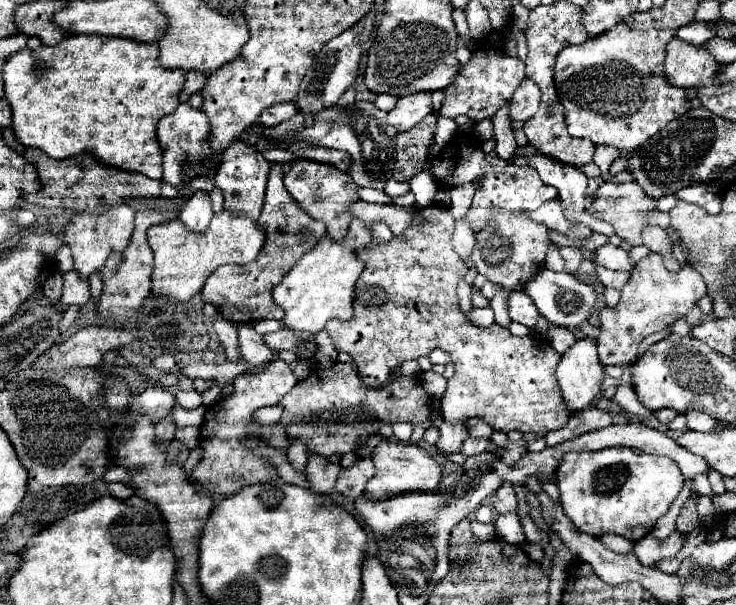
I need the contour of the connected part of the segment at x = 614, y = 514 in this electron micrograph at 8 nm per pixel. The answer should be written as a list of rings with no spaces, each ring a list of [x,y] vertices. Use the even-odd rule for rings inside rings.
[[[607,447],[589,453],[565,453],[557,465],[555,483],[561,493],[563,511],[579,531],[597,539],[603,533],[613,533],[629,541],[639,541],[641,537],[649,535],[655,521],[669,511],[671,503],[683,489],[685,477],[681,475],[675,461],[671,461],[669,457],[647,455],[643,451],[635,451],[633,447]]]

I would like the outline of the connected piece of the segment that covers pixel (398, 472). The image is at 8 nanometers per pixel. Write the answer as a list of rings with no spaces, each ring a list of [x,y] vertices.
[[[383,439],[375,451],[373,451],[373,463],[375,463],[375,477],[367,483],[365,495],[371,501],[387,501],[395,495],[403,493],[415,493],[415,491],[437,491],[441,483],[441,463],[433,459],[425,449],[413,443],[399,443],[395,439]]]

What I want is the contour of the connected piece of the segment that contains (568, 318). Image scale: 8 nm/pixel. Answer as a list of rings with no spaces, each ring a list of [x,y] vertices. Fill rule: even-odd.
[[[543,269],[539,273],[539,277],[533,277],[527,287],[525,287],[525,293],[533,299],[535,307],[539,309],[539,313],[553,325],[559,325],[559,327],[567,327],[567,329],[575,329],[579,327],[581,323],[585,323],[591,313],[595,311],[597,307],[597,293],[591,285],[585,285],[585,283],[579,283],[575,277],[571,277],[569,273],[555,273],[555,271],[549,271],[549,269]]]

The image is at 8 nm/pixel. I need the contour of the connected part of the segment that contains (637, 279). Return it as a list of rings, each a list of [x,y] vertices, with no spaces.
[[[649,253],[647,257],[643,257],[635,265],[627,285],[621,289],[621,303],[615,309],[603,307],[599,311],[601,333],[597,337],[597,349],[601,363],[631,365],[635,361],[637,347],[643,337],[663,331],[673,321],[685,317],[705,293],[707,293],[705,281],[695,269],[683,267],[679,273],[671,273],[665,269],[659,253]]]

